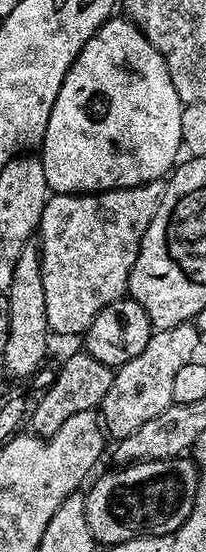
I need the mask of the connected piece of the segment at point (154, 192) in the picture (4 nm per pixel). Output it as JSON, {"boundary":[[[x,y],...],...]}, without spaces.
{"boundary":[[[156,181],[153,183],[142,183],[136,187],[117,187],[113,191],[101,191],[85,195],[60,195],[55,193],[48,198],[45,209],[39,218],[37,242],[39,245],[39,256],[41,257],[41,286],[45,289],[45,317],[47,318],[48,328],[54,334],[56,331],[59,335],[82,336],[86,332],[87,326],[93,321],[93,317],[97,317],[97,313],[101,313],[101,309],[105,309],[105,305],[124,298],[128,294],[127,282],[129,281],[129,273],[133,269],[133,261],[137,261],[141,237],[145,233],[145,229],[149,229],[149,221],[153,221],[153,213],[157,213],[157,205],[163,196],[163,188],[164,184]]]}

